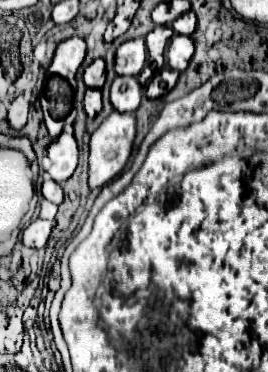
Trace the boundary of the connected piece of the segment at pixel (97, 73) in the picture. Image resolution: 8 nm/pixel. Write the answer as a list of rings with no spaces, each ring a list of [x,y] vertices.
[[[95,60],[91,66],[85,68],[85,74],[83,74],[83,82],[87,88],[103,88],[105,84],[105,60]]]

